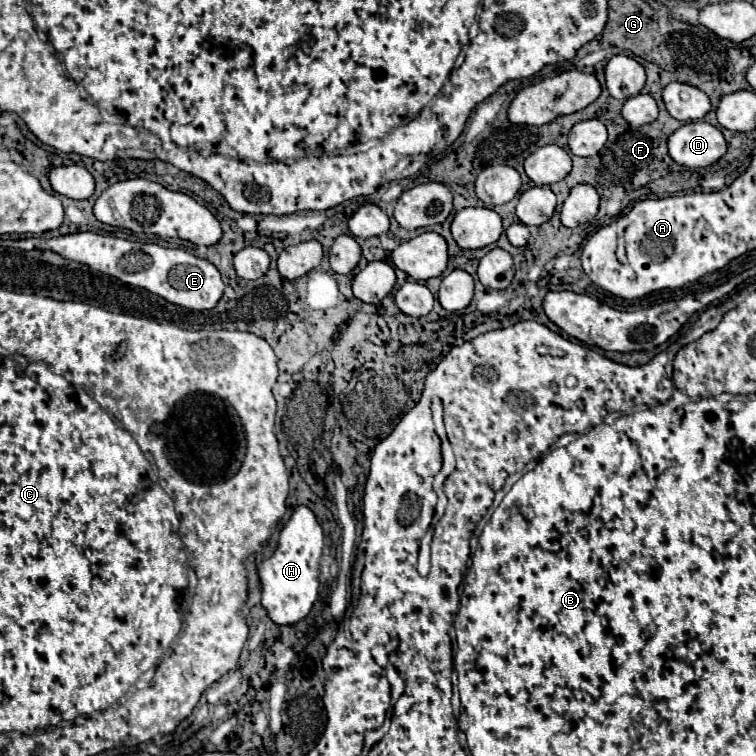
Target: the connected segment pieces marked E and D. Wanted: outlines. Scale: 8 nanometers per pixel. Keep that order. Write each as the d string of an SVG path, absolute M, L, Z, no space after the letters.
M73 233L73 235L61 235L53 239L45 237L27 237L27 239L3 239L3 247L15 247L23 251L41 249L41 251L53 251L57 255L63 255L65 259L79 261L95 271L103 271L105 275L117 277L127 285L143 287L163 299L167 299L173 305L181 305L191 311L209 311L213 309L221 295L223 295L223 281L219 269L205 261L195 257L193 253L187 253L183 249L167 249L155 243L131 243L127 239L119 237L107 237L99 233Z
M705 121L685 123L669 139L671 159L689 169L709 167L717 163L725 151L727 141L723 133Z

